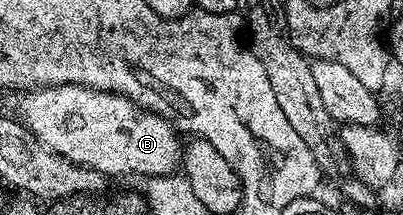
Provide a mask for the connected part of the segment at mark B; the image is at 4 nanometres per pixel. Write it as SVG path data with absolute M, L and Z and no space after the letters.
M61 85L28 90L20 99L23 100L19 103L17 115L23 126L53 154L76 163L78 167L99 171L104 177L127 174L154 177L172 174L180 166L181 135L171 120L162 119L144 107L138 107L124 95L116 95L113 91L97 91L92 87Z

